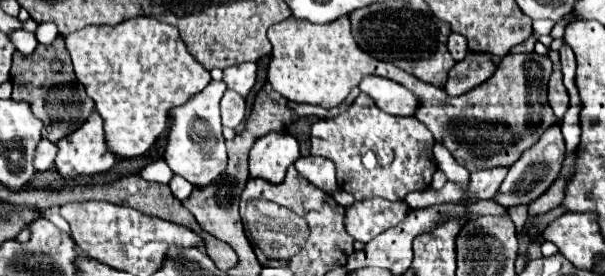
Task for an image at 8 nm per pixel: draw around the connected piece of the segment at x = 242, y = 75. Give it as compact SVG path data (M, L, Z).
M255 63L233 65L223 71L223 81L229 89L237 91L241 97L247 97L247 93L255 85L255 71L257 71Z

